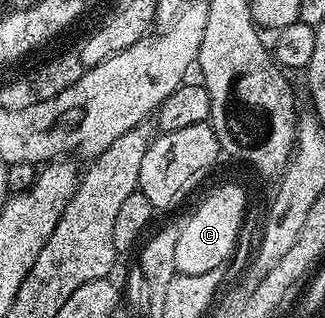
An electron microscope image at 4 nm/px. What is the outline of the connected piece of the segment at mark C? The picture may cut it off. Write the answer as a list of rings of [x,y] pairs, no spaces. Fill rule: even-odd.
[[[236,183],[216,187],[196,207],[196,212],[182,223],[178,245],[174,248],[174,265],[182,273],[210,273],[210,269],[223,266],[237,249],[240,229],[246,223],[244,206],[248,199]]]

